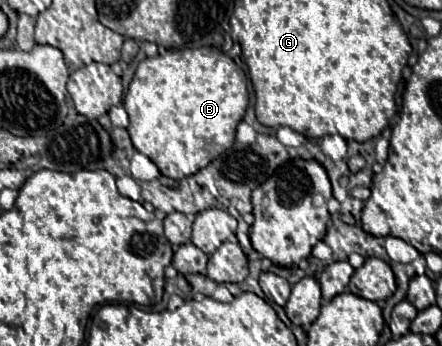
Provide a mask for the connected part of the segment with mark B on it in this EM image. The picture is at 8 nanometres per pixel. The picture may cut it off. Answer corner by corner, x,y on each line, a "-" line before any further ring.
198,47
198,49
176,49
164,55
144,59
124,97
124,109
130,117
128,133
134,147
150,157
160,173
170,179
184,179
206,165
234,145
236,127
242,121
248,107
248,87
244,71
220,49

